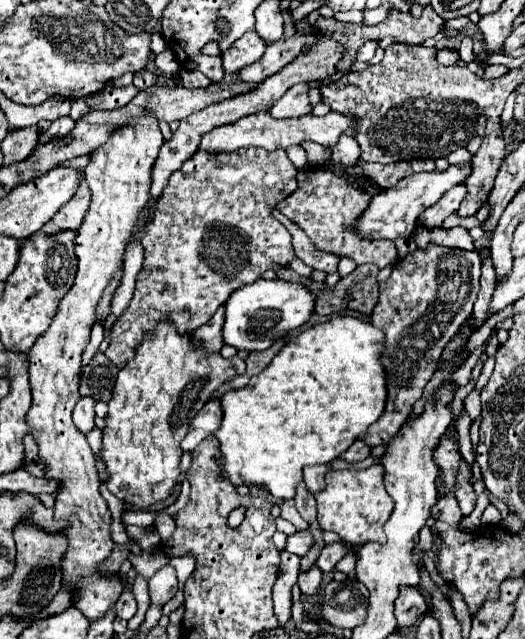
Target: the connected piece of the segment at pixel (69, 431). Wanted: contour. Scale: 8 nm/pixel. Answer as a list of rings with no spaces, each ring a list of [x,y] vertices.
[[[128,120],[124,132],[116,132],[108,144],[92,152],[90,164],[84,168],[86,182],[92,190],[88,214],[74,240],[78,256],[78,274],[74,286],[60,300],[58,312],[50,328],[30,348],[30,388],[32,408],[26,414],[30,436],[38,444],[38,462],[44,466],[46,480],[56,480],[54,520],[68,522],[62,534],[68,540],[62,558],[62,584],[70,586],[72,606],[78,608],[90,622],[100,620],[118,602],[124,584],[118,574],[102,574],[100,564],[110,558],[114,542],[110,536],[112,514],[100,494],[100,476],[94,452],[86,436],[76,428],[72,410],[78,404],[82,380],[82,352],[90,342],[90,330],[96,320],[98,302],[124,264],[124,252],[134,224],[150,198],[152,166],[164,138],[156,120]]]

